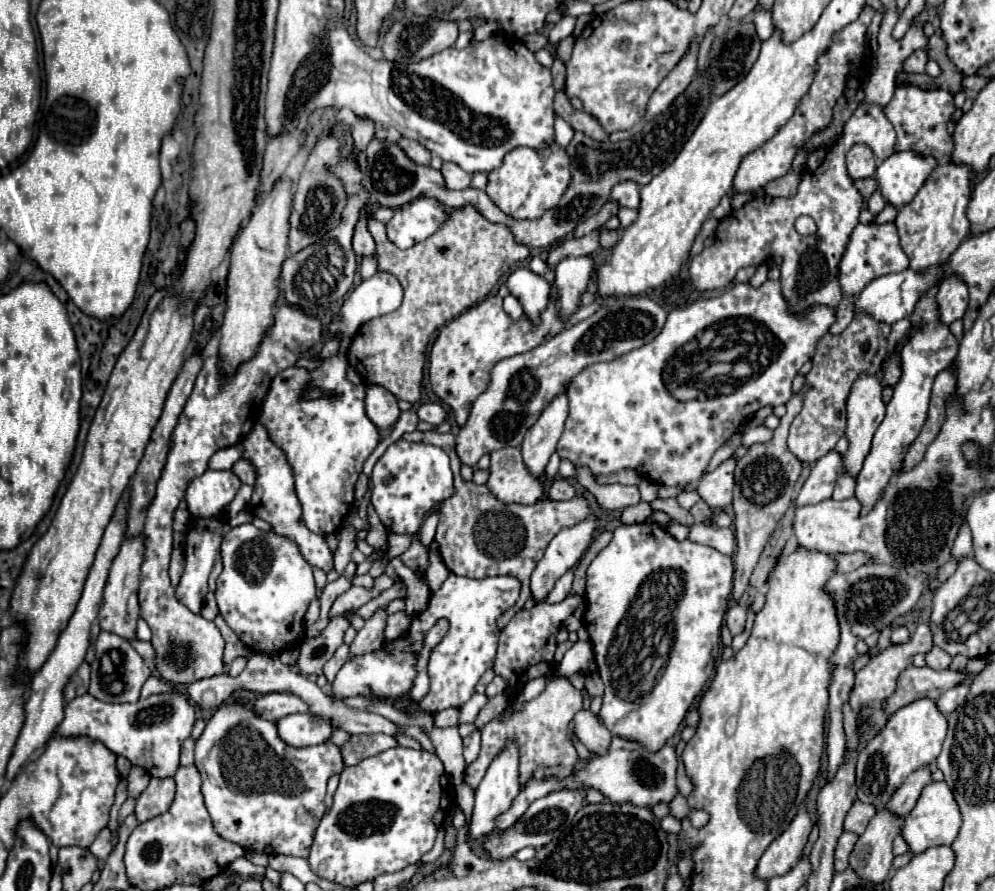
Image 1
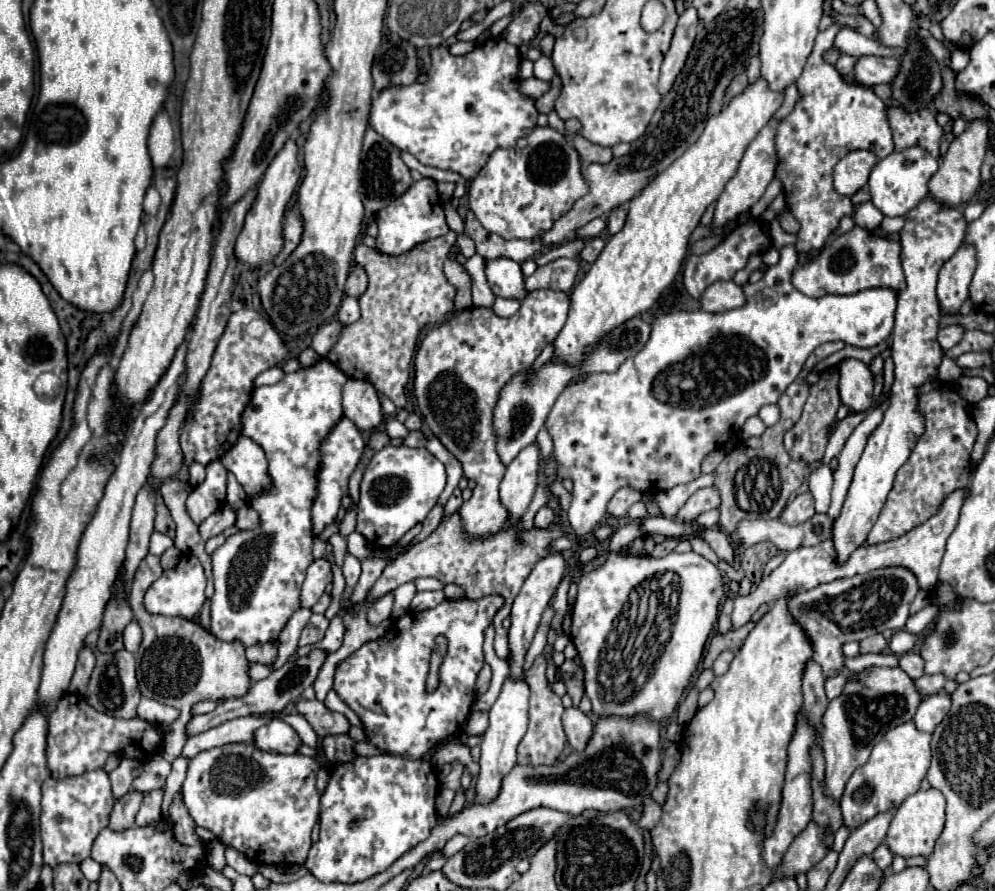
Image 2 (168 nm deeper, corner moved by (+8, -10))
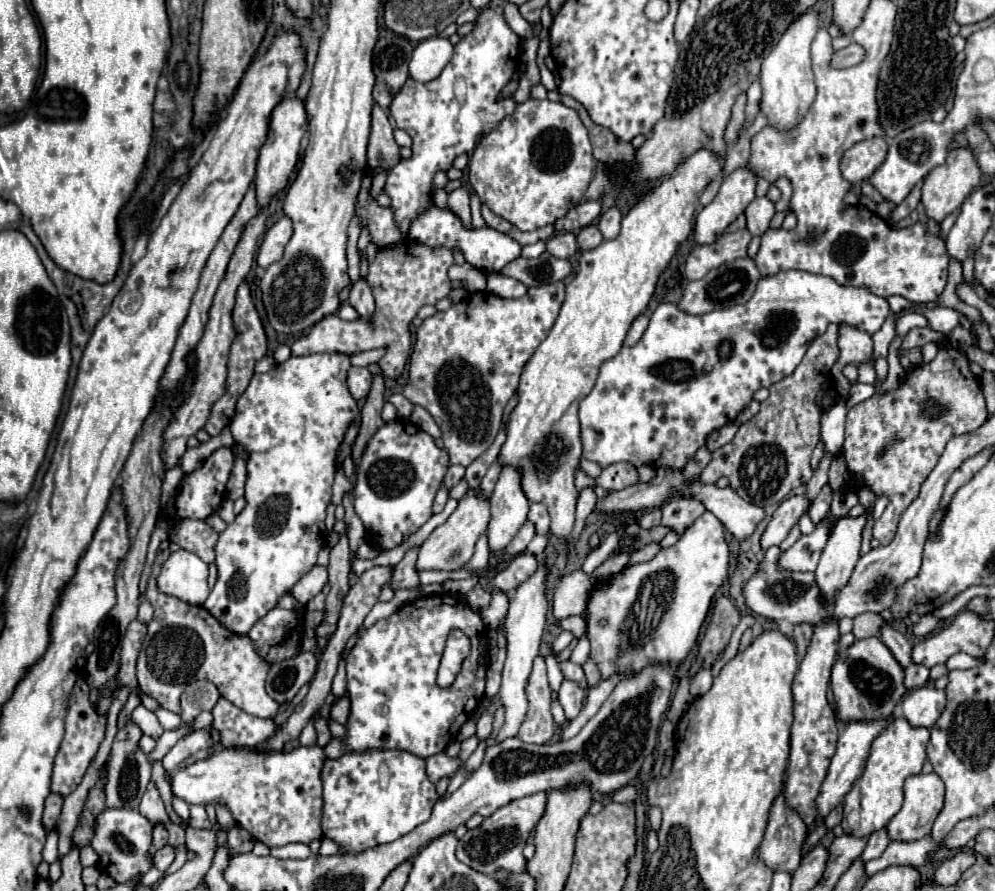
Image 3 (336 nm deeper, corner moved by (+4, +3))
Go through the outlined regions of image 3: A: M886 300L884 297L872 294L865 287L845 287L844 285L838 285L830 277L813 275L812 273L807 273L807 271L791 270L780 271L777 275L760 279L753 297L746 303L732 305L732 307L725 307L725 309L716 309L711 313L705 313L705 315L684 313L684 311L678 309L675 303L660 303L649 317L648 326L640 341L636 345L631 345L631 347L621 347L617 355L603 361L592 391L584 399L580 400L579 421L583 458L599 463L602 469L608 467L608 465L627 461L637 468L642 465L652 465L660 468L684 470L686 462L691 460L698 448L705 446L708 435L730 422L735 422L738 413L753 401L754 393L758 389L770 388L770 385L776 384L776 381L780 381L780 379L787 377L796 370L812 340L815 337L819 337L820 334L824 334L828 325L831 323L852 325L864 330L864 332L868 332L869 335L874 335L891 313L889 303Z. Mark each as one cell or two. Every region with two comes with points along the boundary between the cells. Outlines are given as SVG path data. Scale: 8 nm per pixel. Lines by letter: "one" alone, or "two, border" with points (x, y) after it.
A: one

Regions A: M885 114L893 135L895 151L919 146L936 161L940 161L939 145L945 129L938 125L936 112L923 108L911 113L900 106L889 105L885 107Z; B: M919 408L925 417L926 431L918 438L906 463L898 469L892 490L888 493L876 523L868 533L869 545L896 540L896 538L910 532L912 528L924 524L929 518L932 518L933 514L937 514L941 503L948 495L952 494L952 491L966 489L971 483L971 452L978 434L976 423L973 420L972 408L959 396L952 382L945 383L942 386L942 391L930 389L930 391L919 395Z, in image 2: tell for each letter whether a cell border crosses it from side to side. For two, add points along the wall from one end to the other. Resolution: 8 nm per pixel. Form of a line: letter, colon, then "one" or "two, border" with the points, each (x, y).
A: one
B: one

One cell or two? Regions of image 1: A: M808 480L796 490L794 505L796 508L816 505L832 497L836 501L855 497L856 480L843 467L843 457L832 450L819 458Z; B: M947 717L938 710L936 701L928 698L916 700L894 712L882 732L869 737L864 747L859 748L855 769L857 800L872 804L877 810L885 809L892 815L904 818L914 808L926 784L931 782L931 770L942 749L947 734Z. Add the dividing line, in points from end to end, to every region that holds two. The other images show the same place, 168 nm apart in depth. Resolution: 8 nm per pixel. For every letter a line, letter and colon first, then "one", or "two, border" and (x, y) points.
A: two, border (842, 466), (835, 481), (832, 496)
B: two, border (931, 766), (926, 765), (912, 771), (889, 797), (884, 807)

